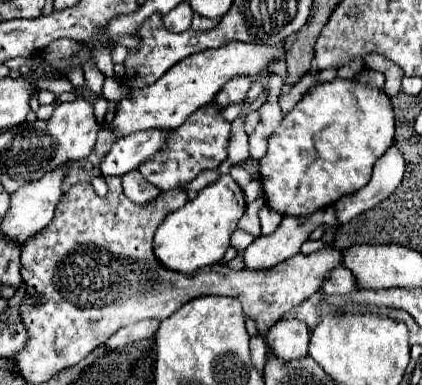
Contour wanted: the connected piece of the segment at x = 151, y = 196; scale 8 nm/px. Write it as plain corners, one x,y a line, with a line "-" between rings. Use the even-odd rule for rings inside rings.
131,170
123,176
123,192
135,204
149,204
161,194
159,188
155,188
153,184
143,180
143,176
139,176
139,170

